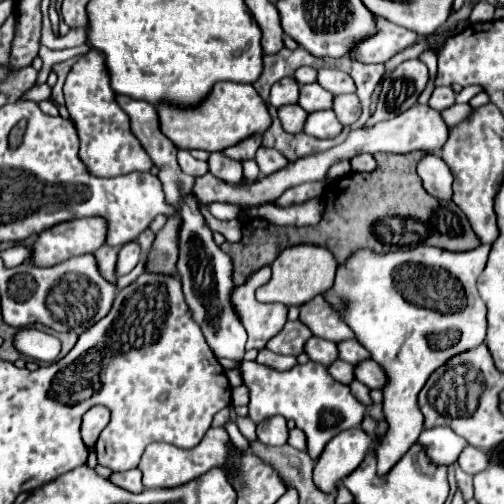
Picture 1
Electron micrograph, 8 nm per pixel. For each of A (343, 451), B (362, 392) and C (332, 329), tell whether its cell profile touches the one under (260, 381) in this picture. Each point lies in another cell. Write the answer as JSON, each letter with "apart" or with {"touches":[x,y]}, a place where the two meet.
{"A":{"touches":[333,436]},"B":{"touches":[356,397]},"C":"apart"}

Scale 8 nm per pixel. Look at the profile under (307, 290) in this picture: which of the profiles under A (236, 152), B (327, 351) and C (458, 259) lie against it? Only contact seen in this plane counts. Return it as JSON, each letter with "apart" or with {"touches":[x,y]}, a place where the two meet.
{"A":"apart","B":"apart","C":{"touches":[334,280]}}

